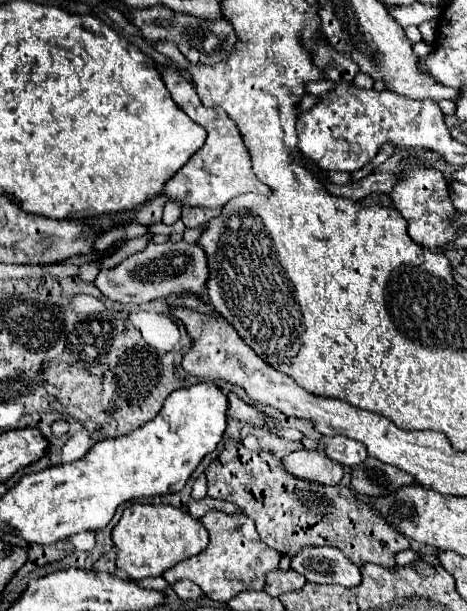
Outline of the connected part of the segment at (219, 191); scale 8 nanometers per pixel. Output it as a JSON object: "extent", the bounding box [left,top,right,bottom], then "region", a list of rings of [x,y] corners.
{"extent":[160,66,270,208],"region":[[[170,66],[160,68],[162,72],[162,80],[172,96],[172,100],[198,124],[202,124],[208,132],[208,138],[204,142],[202,148],[198,148],[198,152],[186,162],[186,168],[178,170],[168,184],[164,186],[164,192],[168,198],[178,198],[184,206],[206,206],[206,208],[218,208],[224,206],[228,200],[232,200],[238,194],[244,192],[254,192],[254,194],[270,194],[270,188],[266,184],[262,184],[254,170],[252,170],[252,162],[250,162],[250,154],[242,144],[242,136],[236,128],[236,124],[224,114],[218,112],[218,108],[206,108],[202,106],[194,86],[176,70]]]}

